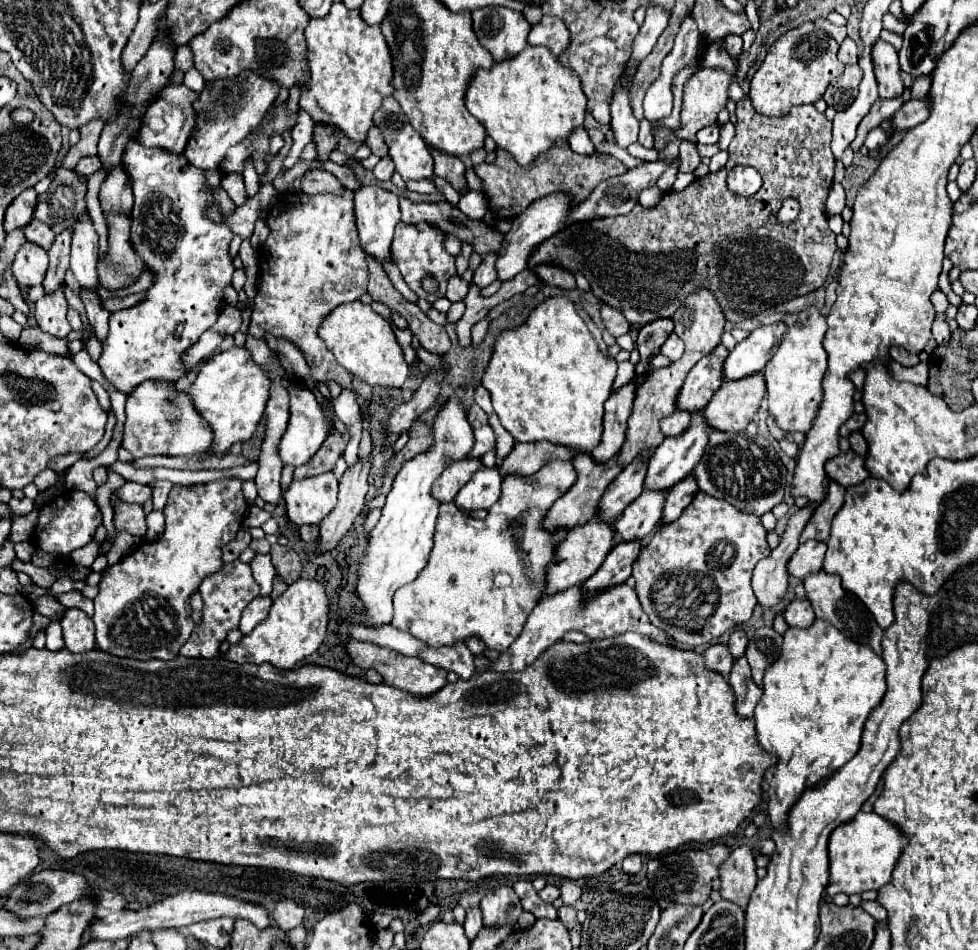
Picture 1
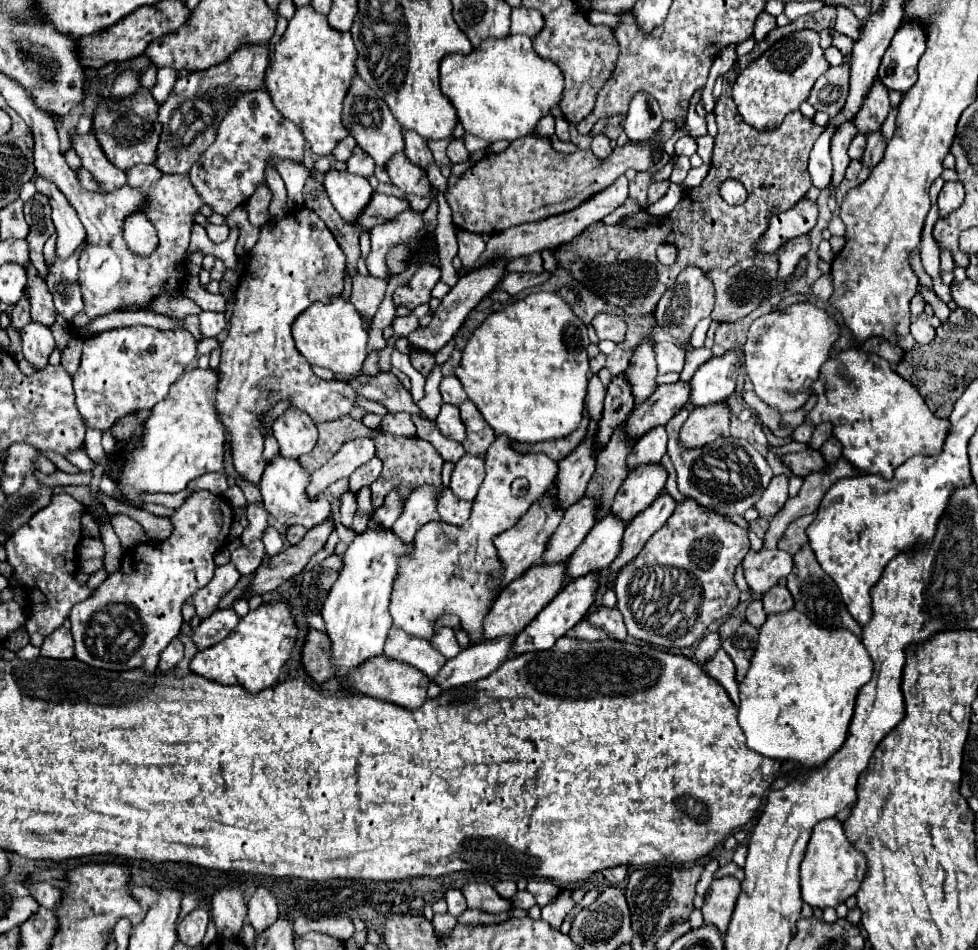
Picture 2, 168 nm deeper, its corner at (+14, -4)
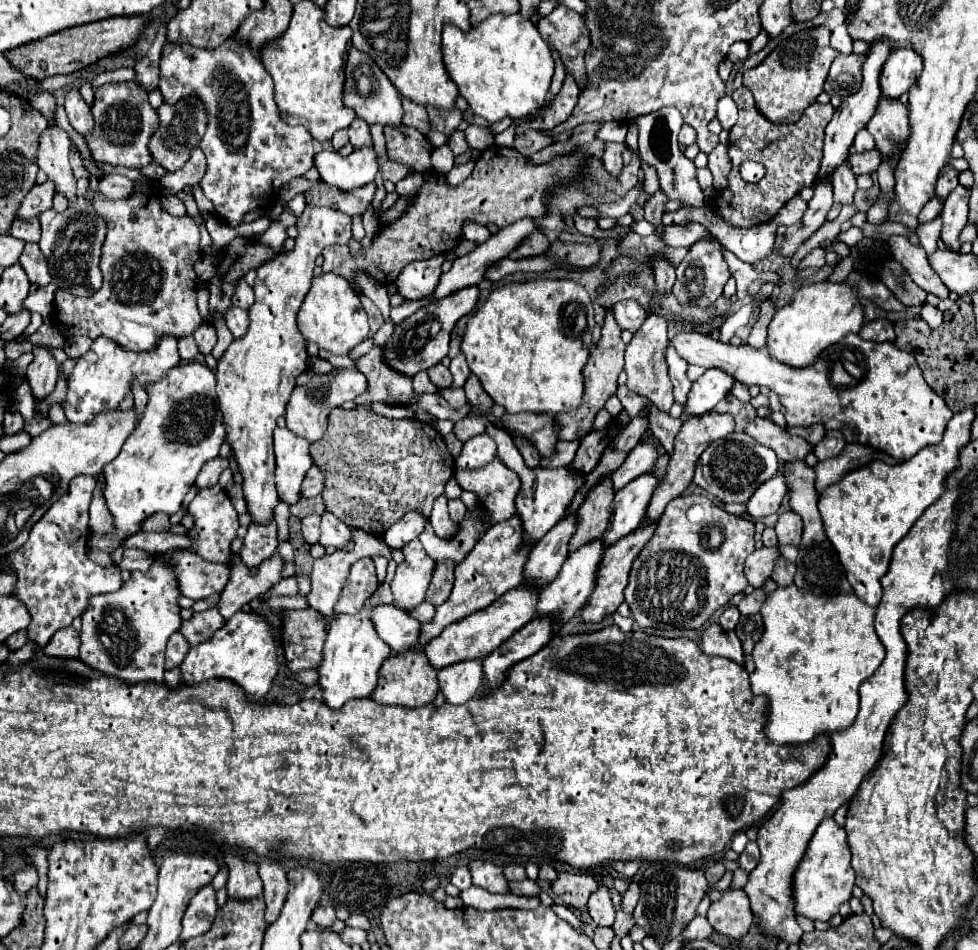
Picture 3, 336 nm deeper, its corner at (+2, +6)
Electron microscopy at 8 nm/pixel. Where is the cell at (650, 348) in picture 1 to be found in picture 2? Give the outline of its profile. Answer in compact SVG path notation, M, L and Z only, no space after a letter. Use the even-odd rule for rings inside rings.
M620 372L618 376L612 378L608 386L608 394L604 402L604 416L598 422L598 436L596 436L598 448L608 444L614 428L622 424L630 416L632 410L634 410L632 388L628 388L628 378L624 376L624 372Z

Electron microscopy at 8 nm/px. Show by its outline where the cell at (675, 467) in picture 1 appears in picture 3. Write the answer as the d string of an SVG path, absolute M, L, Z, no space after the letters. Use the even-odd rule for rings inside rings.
M642 474L616 492L616 498L612 500L612 522L608 524L608 530L602 534L608 546L632 534L642 524L646 506L656 486L658 480L652 474Z

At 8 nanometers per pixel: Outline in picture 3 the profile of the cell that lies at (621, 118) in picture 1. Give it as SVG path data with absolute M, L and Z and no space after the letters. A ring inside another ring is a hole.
M606 142L606 152L604 152L604 168L608 170L608 174L612 178L618 178L622 172L622 150L626 148L626 144L618 144L618 142Z

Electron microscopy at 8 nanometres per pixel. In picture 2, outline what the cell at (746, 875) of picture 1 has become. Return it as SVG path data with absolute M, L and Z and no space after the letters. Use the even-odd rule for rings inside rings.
M734 876L714 878L704 896L702 906L704 922L718 926L718 930L724 934L730 924L738 894L740 894L740 882Z

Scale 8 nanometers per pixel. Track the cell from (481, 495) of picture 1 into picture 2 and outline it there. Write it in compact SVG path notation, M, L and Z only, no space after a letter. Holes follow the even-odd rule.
M466 454L456 462L456 468L450 480L450 490L454 492L456 498L474 502L482 482L484 482L484 460Z

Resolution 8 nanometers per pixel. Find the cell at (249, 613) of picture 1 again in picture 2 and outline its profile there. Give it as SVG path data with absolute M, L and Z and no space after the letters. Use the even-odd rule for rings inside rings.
M234 608L218 610L210 618L200 622L200 626L194 630L192 640L196 642L198 650L210 648L210 646L218 644L220 640L224 640L232 632L232 628L236 628L238 622L240 622L240 616L234 612Z

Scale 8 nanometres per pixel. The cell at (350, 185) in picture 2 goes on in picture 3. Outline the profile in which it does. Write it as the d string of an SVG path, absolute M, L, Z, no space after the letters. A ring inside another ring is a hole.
M354 148L352 154L340 156L334 150L322 150L314 158L320 180L340 190L354 190L374 180L378 172L378 154L374 148Z

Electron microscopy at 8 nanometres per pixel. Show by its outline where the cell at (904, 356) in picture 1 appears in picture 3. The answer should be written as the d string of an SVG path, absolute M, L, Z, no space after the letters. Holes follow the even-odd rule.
M878 318L878 320L864 324L860 330L860 336L864 340L872 340L872 342L894 342L894 338L896 338L892 322L886 318Z

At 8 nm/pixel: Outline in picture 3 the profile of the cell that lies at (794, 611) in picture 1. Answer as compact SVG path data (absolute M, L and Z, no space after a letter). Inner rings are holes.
M780 556L772 570L772 580L778 586L790 586L794 582L794 572L796 572L796 566L792 562L788 562L784 556Z

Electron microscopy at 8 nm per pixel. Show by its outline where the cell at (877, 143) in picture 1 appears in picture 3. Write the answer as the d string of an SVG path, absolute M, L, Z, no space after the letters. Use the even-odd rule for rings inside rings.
M860 130L854 140L854 150L856 152L868 152L874 148L874 138L868 134L868 130Z

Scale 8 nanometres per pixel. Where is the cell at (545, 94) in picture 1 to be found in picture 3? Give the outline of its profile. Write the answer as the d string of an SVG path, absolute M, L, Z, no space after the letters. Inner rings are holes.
M520 12L510 16L488 16L486 22L472 26L468 32L444 24L442 52L446 72L458 86L460 96L466 98L474 114L488 122L498 122L506 116L512 120L522 118L546 100L554 74L554 60L536 26L522 18Z

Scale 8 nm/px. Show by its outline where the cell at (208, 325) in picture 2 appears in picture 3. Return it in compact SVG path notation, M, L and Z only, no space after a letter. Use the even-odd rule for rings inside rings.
M232 306L226 314L226 326L232 332L234 340L240 340L248 332L248 310Z

